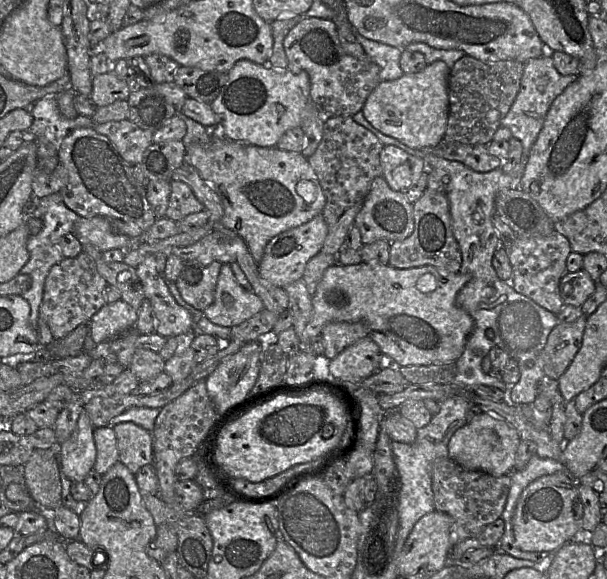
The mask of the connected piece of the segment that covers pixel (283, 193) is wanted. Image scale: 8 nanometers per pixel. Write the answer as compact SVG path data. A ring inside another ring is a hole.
M218 125L211 132L209 143L191 145L186 149L184 162L193 166L218 194L223 207L220 224L233 230L246 242L253 260L258 264L267 243L274 236L321 215L325 205L324 193L307 158L300 152L238 143L221 135Z

